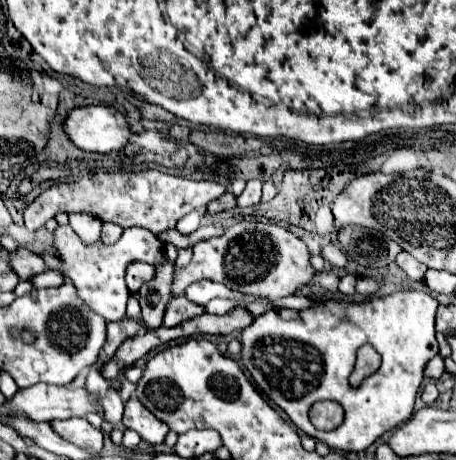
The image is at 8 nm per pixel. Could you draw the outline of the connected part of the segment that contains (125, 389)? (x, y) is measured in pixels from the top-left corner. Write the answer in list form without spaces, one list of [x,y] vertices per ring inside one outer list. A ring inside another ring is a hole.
[[[124,370],[120,372],[118,379],[120,380],[122,384],[122,389],[120,391],[120,397],[125,403],[131,397],[132,391],[136,390],[137,384],[131,383],[126,379]]]

